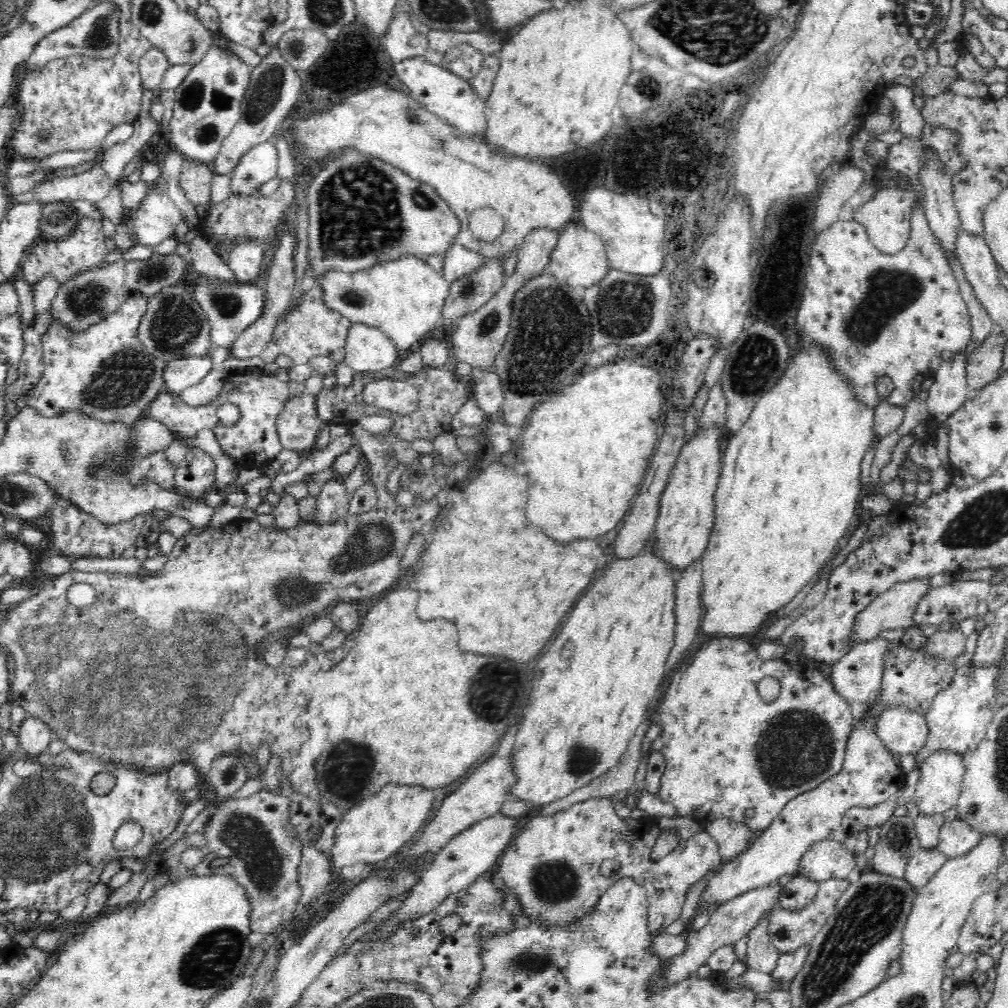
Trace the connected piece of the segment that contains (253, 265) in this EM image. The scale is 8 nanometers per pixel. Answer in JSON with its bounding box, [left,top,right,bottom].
[225,240,265,282]

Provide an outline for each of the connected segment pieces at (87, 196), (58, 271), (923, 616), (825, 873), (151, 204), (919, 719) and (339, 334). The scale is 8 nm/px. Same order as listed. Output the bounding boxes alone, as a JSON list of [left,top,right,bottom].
[[35,148,114,204],[20,215,107,287],[912,579,990,628],[798,839,856,881],[129,185,180,248],[876,706,929,756],[259,286,349,365]]

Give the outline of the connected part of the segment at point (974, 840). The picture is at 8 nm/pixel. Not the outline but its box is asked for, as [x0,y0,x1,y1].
[937,818,983,860]

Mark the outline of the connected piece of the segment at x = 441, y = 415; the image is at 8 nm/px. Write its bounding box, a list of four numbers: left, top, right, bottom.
[391,365,472,442]

